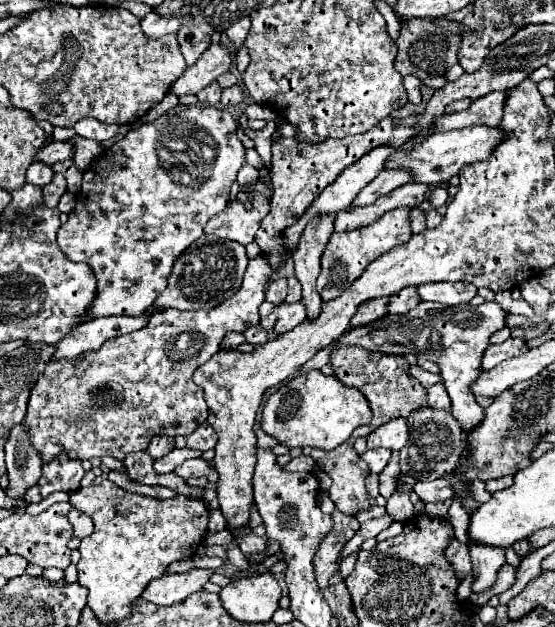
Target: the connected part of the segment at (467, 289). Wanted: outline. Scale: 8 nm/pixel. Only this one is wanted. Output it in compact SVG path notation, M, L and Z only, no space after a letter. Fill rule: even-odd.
M432 282L418 286L422 300L434 300L444 306L470 302L476 296L476 286L470 282Z

